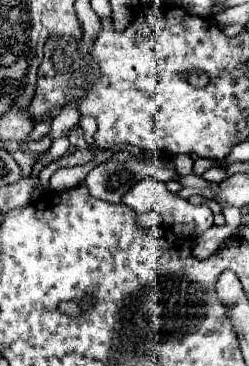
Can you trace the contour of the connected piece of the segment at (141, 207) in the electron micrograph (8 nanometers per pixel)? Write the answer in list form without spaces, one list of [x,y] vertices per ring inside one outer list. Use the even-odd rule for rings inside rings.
[[[143,179],[139,181],[139,185],[135,185],[127,195],[123,195],[121,199],[123,205],[131,207],[137,213],[147,213],[147,211],[159,211],[163,217],[163,225],[165,229],[171,229],[175,233],[183,233],[189,237],[199,237],[203,231],[207,231],[209,227],[213,227],[213,213],[207,205],[193,205],[185,199],[181,199],[179,195],[173,195],[165,189],[165,185],[153,181],[153,179]]]

